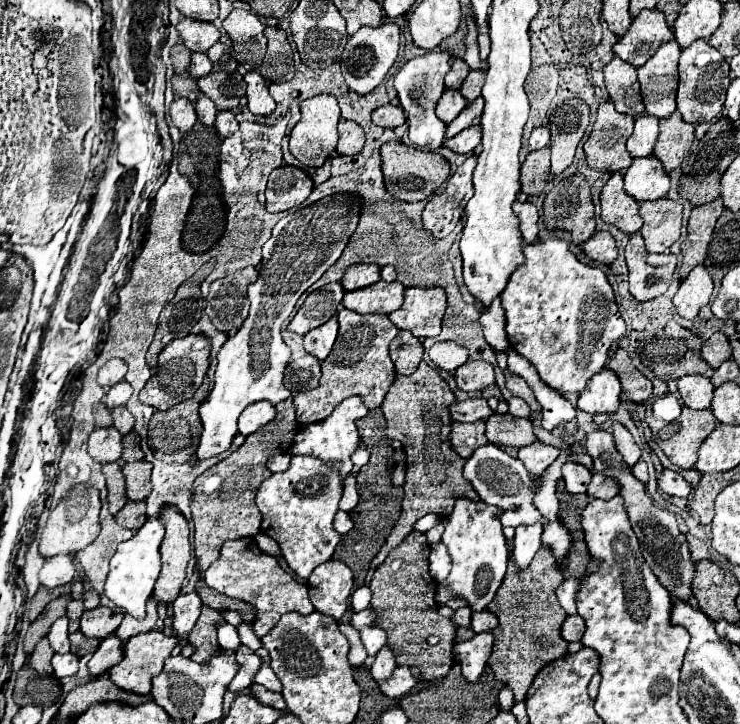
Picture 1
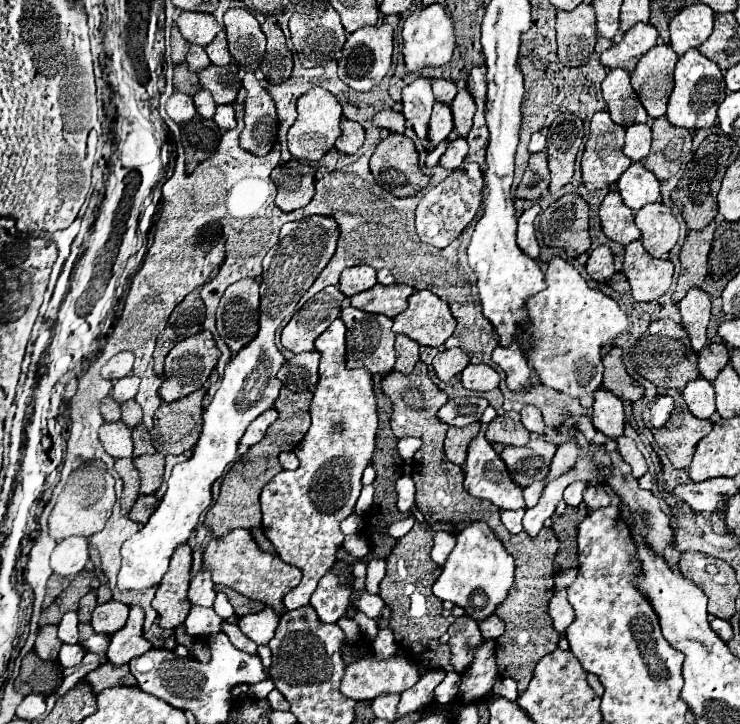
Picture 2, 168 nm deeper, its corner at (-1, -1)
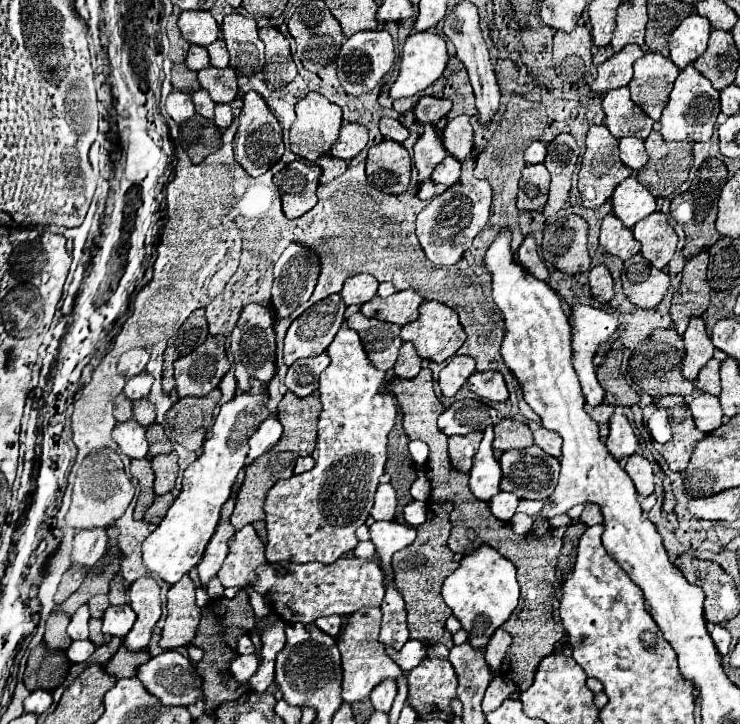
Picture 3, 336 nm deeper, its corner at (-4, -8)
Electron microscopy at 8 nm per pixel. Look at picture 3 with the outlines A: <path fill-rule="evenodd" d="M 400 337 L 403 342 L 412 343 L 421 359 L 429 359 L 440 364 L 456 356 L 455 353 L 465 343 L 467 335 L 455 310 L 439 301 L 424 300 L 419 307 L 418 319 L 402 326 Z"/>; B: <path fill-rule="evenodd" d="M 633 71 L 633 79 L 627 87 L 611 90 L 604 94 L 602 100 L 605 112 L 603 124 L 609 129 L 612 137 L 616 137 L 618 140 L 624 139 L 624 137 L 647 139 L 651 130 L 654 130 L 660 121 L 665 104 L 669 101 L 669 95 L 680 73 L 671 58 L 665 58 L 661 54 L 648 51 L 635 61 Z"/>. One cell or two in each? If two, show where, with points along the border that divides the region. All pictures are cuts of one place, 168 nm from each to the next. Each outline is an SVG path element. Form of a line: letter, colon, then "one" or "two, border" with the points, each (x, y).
A: one
B: two, border (627, 86), (630, 98), (655, 124)

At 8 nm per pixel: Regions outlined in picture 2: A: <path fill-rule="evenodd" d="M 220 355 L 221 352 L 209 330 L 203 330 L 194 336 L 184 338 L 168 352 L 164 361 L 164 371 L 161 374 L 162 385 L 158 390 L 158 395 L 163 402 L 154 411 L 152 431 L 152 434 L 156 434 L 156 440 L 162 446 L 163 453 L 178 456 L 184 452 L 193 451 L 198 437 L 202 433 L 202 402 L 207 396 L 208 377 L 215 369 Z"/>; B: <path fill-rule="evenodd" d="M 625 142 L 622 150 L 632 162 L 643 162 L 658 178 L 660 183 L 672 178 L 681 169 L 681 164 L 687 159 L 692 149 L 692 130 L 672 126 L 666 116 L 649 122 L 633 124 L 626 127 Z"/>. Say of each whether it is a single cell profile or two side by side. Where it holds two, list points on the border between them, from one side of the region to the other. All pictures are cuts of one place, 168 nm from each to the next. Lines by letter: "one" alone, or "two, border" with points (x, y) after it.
A: two, border (205, 386), (179, 399), (163, 402)
B: two, border (651, 122), (651, 143), (649, 152), (643, 161)

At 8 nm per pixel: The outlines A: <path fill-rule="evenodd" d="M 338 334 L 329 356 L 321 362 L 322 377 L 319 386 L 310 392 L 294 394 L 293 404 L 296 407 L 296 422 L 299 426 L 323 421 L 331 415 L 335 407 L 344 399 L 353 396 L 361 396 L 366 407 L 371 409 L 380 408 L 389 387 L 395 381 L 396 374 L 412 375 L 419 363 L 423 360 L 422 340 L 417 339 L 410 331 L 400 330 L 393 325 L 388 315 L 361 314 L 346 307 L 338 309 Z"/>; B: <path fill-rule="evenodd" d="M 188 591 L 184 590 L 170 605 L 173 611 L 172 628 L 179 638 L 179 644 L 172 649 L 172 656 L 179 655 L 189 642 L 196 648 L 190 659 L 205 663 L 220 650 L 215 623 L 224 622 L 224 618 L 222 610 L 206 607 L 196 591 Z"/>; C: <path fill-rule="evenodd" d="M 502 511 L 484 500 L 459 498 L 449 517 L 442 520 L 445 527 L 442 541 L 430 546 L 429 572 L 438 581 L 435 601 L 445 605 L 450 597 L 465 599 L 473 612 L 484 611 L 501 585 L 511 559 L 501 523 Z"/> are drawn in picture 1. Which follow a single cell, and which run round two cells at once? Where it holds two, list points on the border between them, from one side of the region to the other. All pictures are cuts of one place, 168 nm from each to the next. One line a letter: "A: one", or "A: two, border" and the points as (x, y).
A: two, border (399, 329), (388, 347), (389, 356), (396, 373)
B: two, border (204, 605), (188, 633), (188, 641)
C: two, border (442, 541), (449, 553), (451, 567), (446, 577), (438, 582)

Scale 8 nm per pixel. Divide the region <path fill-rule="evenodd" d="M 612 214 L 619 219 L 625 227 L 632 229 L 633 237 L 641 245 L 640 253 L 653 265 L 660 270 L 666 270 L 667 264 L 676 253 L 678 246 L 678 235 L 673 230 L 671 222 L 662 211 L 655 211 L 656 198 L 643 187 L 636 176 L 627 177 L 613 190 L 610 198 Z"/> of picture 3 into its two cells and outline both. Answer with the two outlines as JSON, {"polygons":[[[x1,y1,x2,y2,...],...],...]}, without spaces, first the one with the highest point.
{"polygons":[[[635,175,615,187,610,202,613,216,629,229,651,215,656,207,656,198,637,181]],[[662,211,651,212,651,215,633,226,632,232,634,239,641,245,641,255,653,267,666,270,678,246,678,235,666,215]]]}

